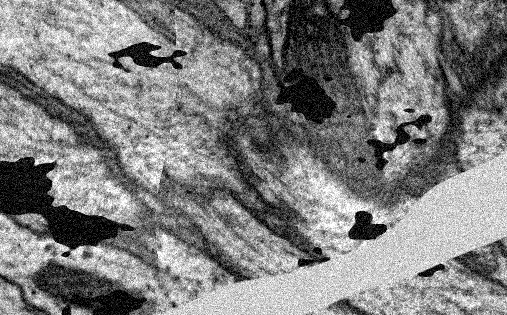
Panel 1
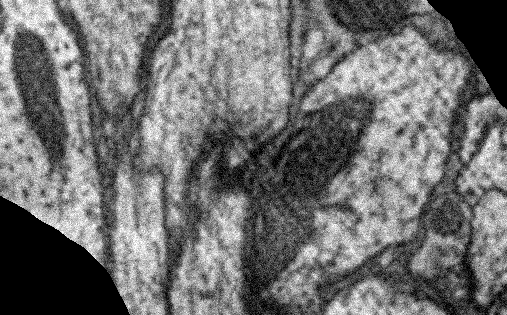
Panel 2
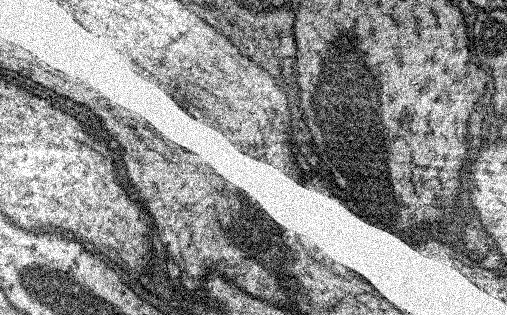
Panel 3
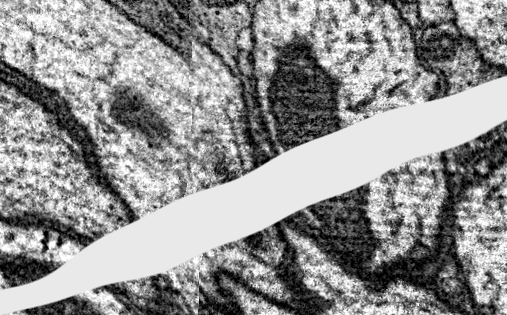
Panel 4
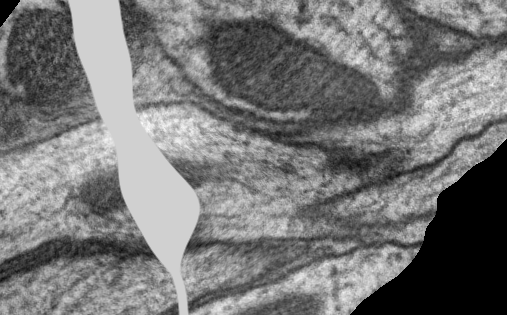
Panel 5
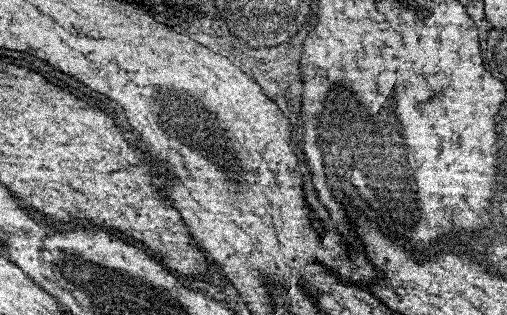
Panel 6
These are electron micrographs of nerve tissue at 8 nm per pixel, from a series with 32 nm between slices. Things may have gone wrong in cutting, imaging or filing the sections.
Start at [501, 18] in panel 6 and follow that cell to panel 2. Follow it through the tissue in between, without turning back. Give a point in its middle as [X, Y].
[493, 159]

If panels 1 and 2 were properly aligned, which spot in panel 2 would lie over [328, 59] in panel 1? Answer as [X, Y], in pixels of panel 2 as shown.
[322, 160]

